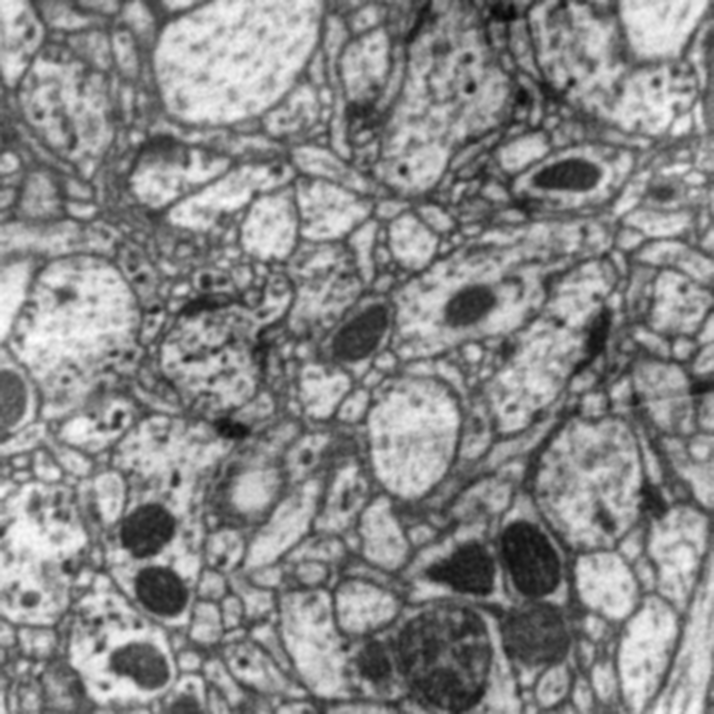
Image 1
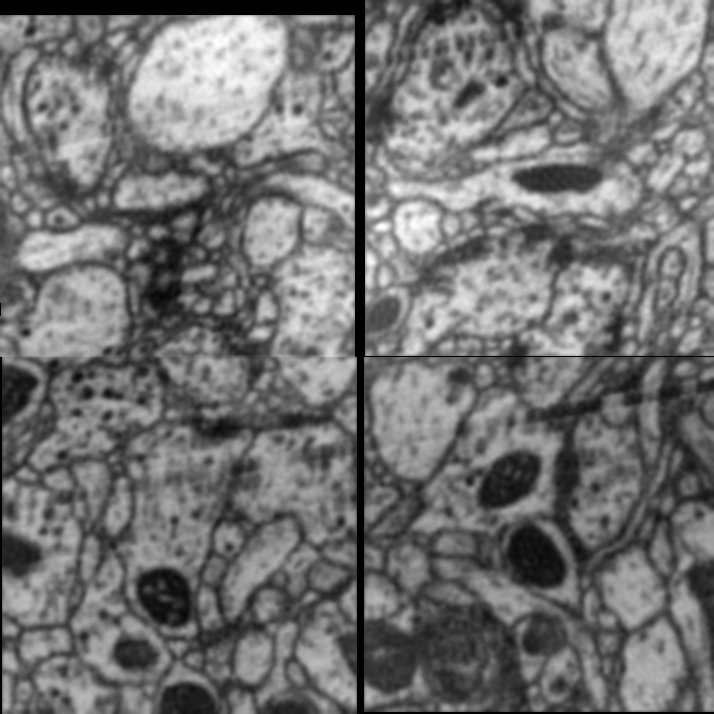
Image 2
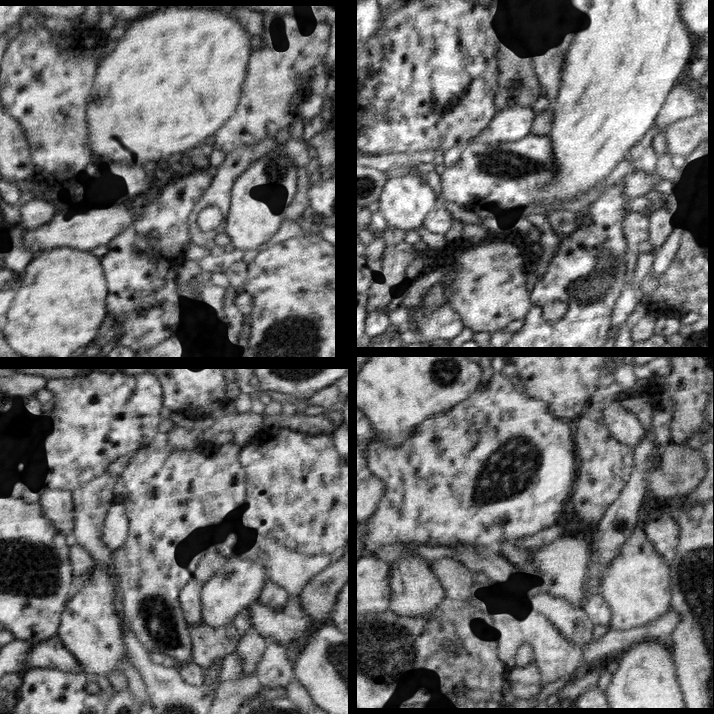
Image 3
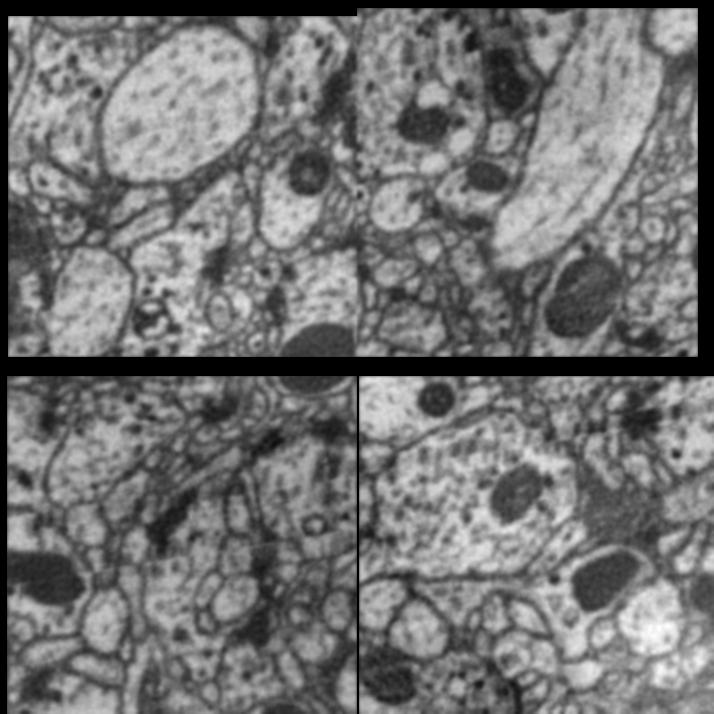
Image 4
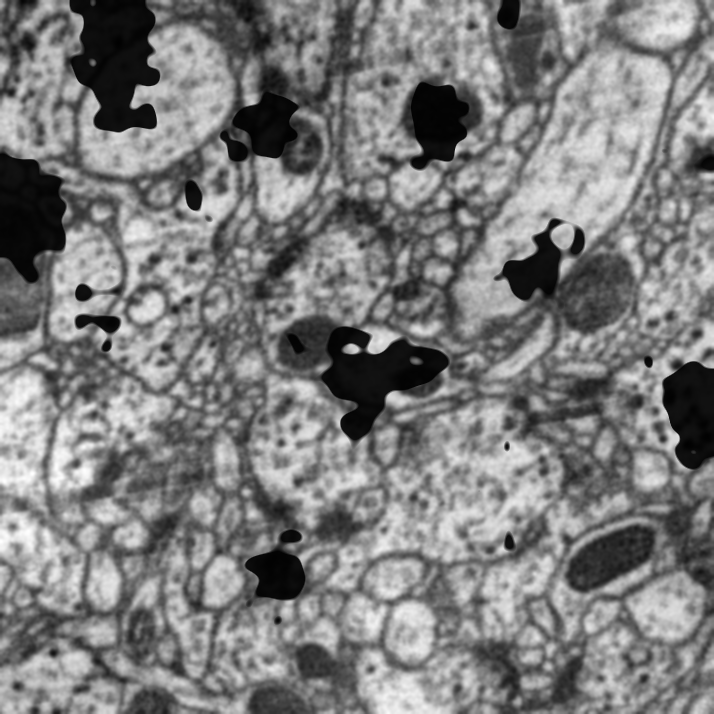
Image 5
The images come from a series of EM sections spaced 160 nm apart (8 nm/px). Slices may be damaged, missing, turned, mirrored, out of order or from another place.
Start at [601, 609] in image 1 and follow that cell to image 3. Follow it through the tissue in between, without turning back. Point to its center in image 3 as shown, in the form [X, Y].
[637, 585]

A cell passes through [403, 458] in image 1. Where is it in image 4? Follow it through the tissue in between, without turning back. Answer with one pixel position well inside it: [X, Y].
[394, 399]

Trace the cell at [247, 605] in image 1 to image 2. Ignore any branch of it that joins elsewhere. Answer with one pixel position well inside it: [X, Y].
[269, 604]

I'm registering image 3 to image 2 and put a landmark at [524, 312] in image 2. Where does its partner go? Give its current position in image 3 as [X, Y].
[510, 302]

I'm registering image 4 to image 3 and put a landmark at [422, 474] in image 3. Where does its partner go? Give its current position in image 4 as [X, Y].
[424, 499]

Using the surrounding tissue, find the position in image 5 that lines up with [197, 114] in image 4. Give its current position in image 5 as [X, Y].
[189, 99]

